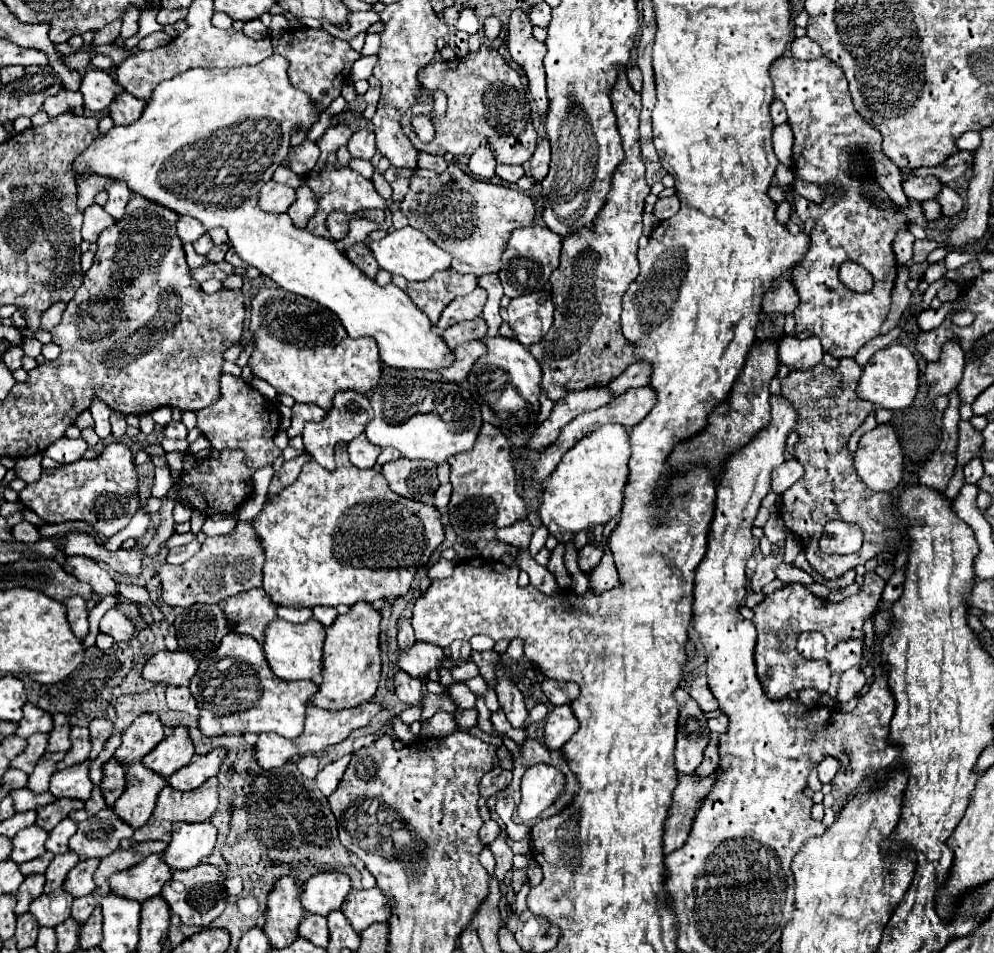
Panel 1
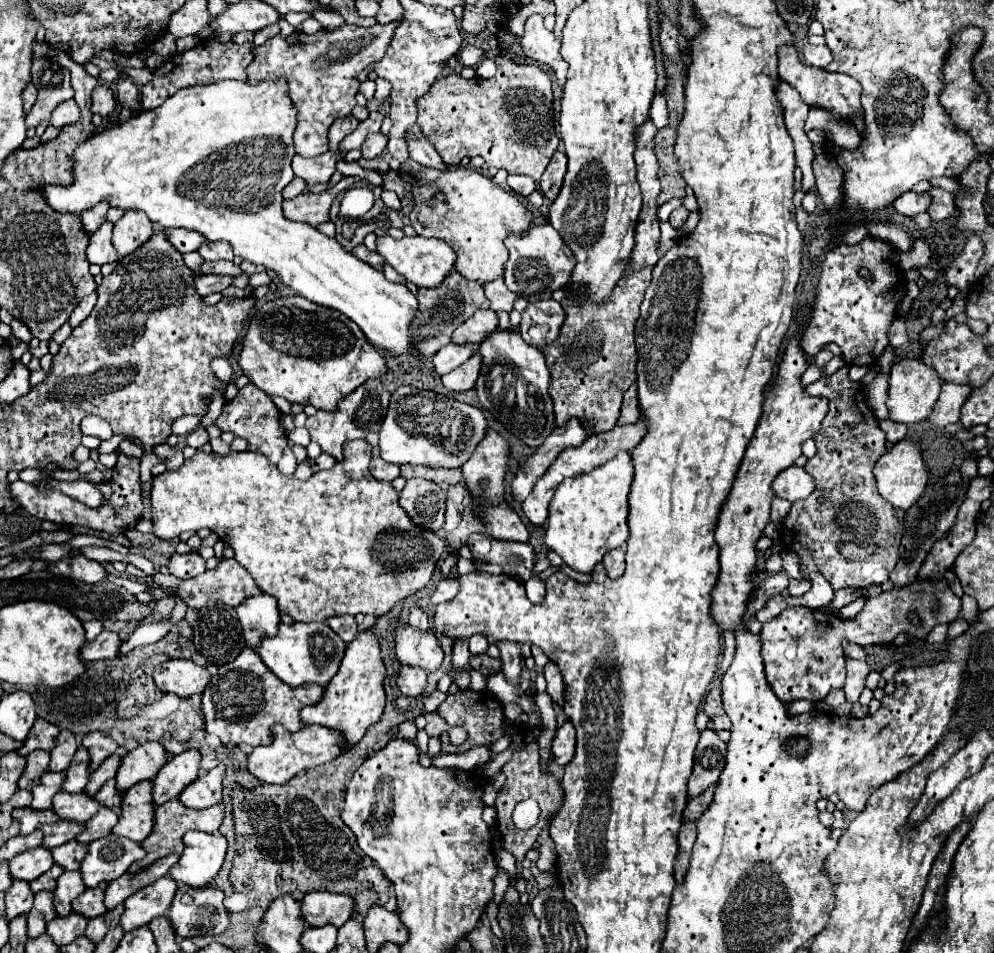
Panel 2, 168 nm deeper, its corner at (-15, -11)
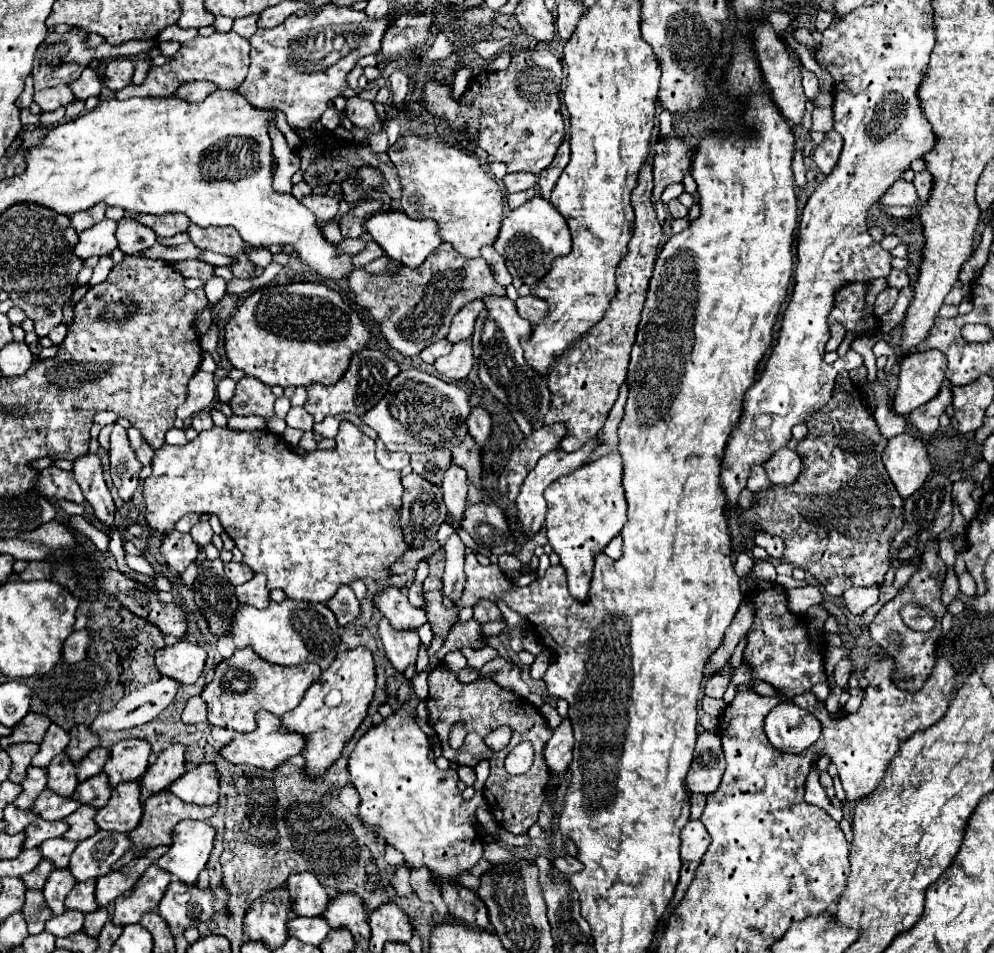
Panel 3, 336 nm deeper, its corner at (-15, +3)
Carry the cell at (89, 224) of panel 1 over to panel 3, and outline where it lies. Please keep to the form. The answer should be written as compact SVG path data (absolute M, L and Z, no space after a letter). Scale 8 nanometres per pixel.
M104 218L100 224L80 232L80 242L74 248L76 256L80 256L80 260L86 260L90 256L110 254L118 246L116 228L118 224L114 220Z

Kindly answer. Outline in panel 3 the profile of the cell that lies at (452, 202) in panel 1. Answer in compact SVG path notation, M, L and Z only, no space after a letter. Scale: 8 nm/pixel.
M406 130L404 134L400 134L396 144L392 144L388 148L388 156L400 176L402 210L410 218L434 220L440 228L440 238L444 242L450 242L466 258L478 258L482 246L496 242L498 232L500 232L500 224L504 220L504 204L502 204L504 196L502 196L500 184L494 180L494 176L484 172L484 166L480 164L480 160L474 154L468 154L456 146L446 144L442 138L434 138L428 134L420 136L420 134Z

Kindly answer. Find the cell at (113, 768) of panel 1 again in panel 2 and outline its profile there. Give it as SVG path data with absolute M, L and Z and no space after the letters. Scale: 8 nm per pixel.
M112 778L112 780L108 780L106 784L104 784L104 788L94 796L98 802L102 802L104 806L108 806L110 810L114 810L118 816L120 816L120 802L122 802L122 794L118 792L118 788L116 788L116 784L114 784L116 780Z

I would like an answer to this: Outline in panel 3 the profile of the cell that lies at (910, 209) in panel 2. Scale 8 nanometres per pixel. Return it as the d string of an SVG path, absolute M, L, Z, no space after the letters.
M898 180L896 184L892 184L892 188L888 188L888 192L880 198L884 206L912 206L916 200L916 188L912 182L906 180Z

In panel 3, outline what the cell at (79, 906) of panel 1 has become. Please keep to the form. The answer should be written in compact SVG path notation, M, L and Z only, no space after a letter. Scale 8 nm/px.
M98 908L96 912L86 914L84 932L86 932L88 936L98 936L100 930L102 930L102 926L104 926L104 922L108 922L108 912L106 912L106 908Z

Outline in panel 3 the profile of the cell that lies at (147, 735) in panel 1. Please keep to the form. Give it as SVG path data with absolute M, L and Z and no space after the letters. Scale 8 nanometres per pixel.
M124 740L110 748L110 760L104 764L102 772L108 776L110 788L122 782L136 782L148 768L150 744L146 740Z

